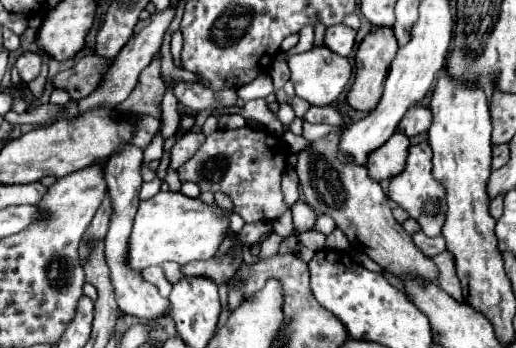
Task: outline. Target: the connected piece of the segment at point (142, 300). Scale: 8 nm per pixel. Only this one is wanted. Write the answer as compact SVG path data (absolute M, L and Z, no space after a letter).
M125 147L125 151L119 151L117 155L107 159L107 183L109 183L109 195L111 195L111 219L109 219L109 231L105 237L105 261L111 271L111 283L115 289L115 301L121 311L139 317L139 319L155 319L169 315L169 301L159 295L157 287L147 283L141 275L141 271L133 269L129 265L129 235L133 227L133 217L139 207L139 191L143 185L141 179L141 163L143 163L143 151L139 147Z

